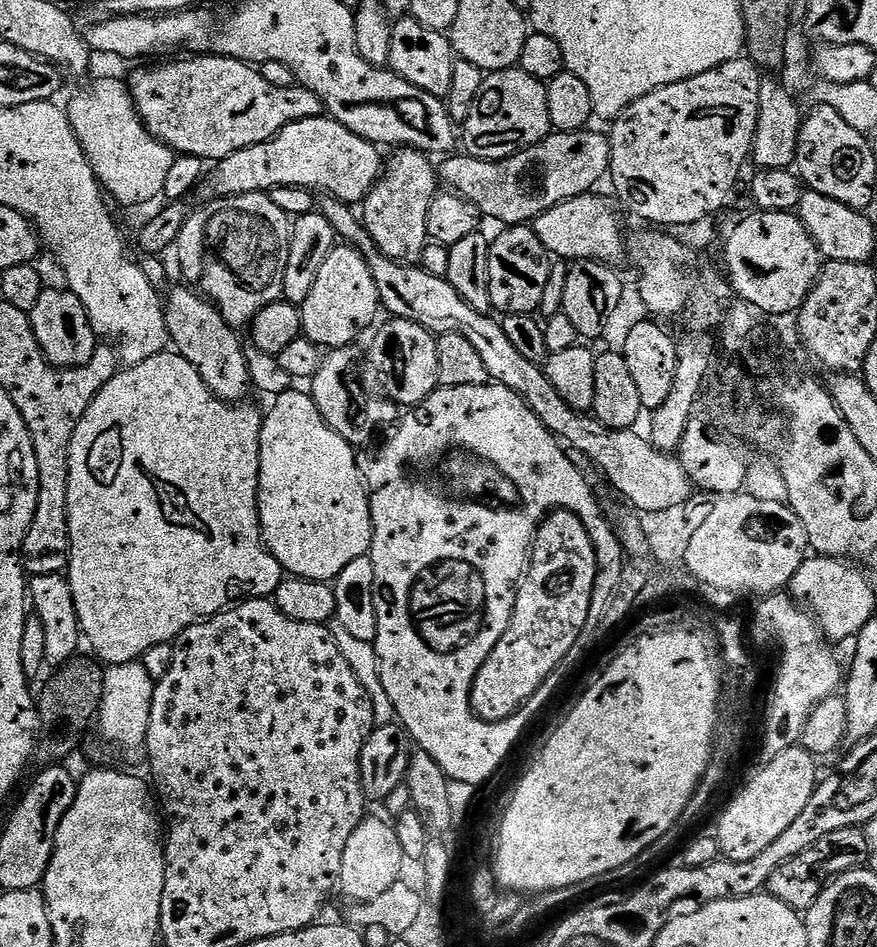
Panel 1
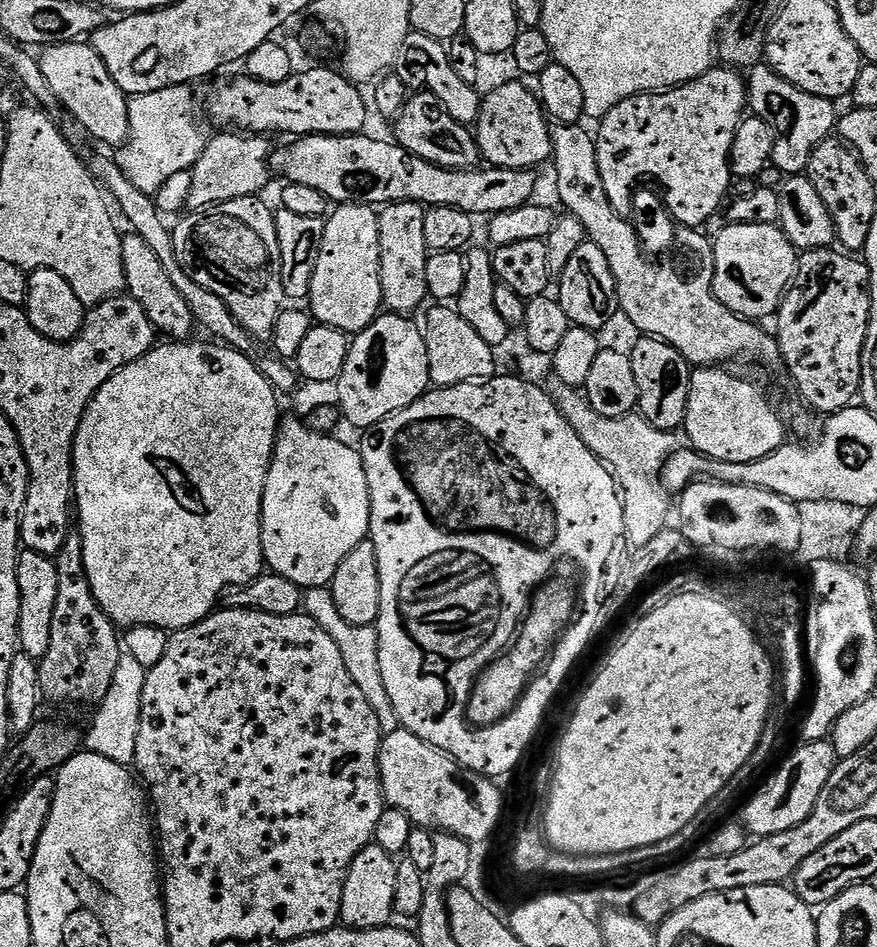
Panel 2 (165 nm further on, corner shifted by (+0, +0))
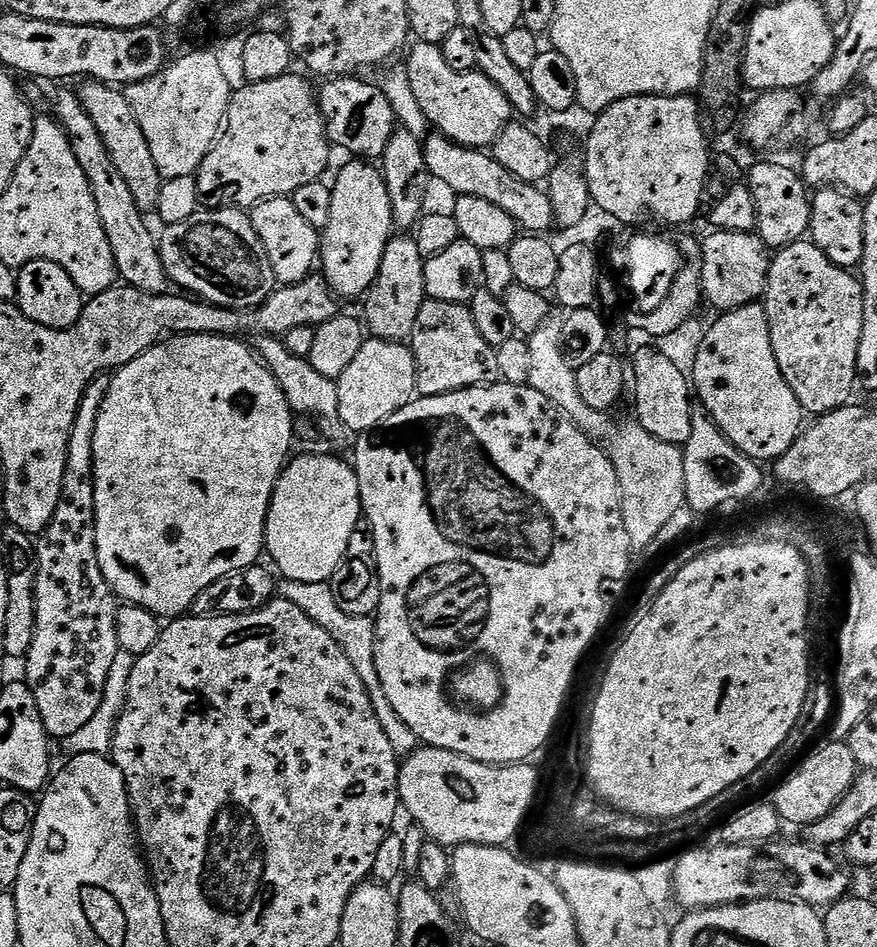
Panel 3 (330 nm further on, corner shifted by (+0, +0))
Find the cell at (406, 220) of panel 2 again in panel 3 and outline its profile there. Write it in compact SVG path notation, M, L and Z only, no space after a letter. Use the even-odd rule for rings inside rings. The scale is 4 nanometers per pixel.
M396 234L389 240L382 254L382 266L362 300L362 320L375 339L404 342L411 337L414 322L418 322L418 310L422 310L426 299L425 259L411 235Z

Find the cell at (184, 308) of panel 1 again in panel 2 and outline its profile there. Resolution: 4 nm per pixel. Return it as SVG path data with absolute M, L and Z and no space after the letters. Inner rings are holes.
M128 234L122 239L122 262L124 263L127 295L133 296L142 306L142 310L146 310L157 333L164 335L165 332L168 335L165 337L176 342L187 341L191 337L188 335L191 334L192 328L197 327L197 323L192 316L190 306L186 306L186 298L182 298L178 286L174 286L174 282L170 282L170 274L166 274L162 262L158 262L158 254L154 254L152 247L148 243L142 242L140 236Z

